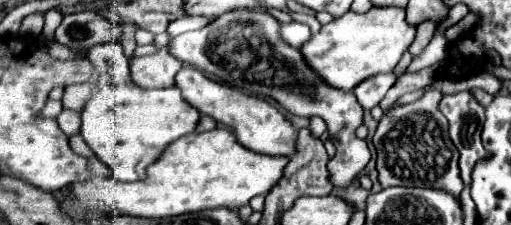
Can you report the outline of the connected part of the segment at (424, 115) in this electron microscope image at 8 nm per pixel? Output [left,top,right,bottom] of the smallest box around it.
[374,89,464,199]

